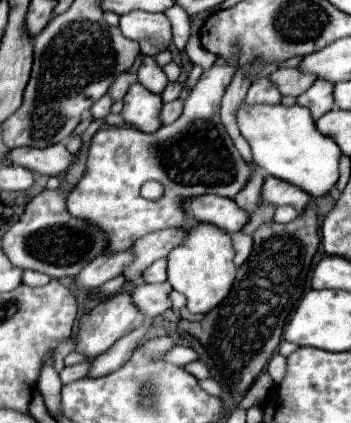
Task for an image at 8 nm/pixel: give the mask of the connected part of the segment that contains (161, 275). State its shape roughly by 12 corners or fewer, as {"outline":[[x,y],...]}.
{"outline":[[158,259],[144,271],[146,283],[166,281],[166,261]]}

